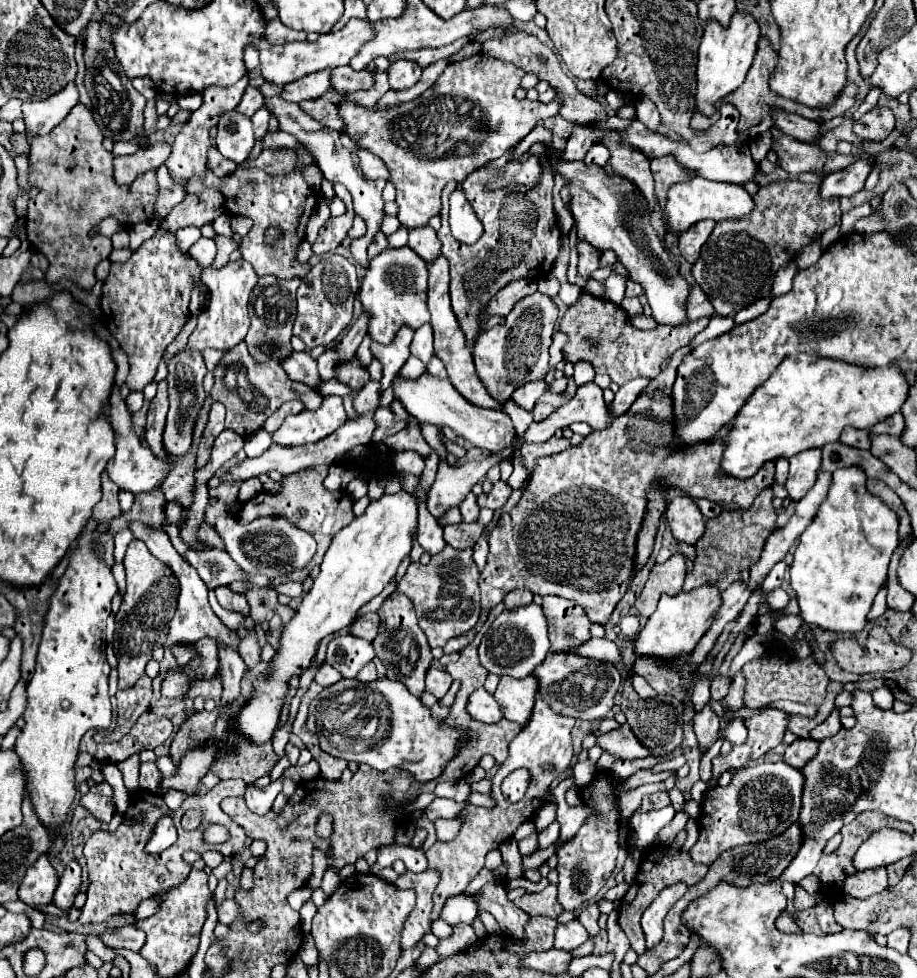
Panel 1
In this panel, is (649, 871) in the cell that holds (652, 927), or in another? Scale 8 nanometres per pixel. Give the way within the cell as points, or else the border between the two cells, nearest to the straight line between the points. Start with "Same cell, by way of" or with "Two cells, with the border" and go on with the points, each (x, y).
Two cells, with the border (647, 950), (641, 926), (641, 918), (644, 911), (648, 909), (666, 887), (671, 887), (676, 883), (685, 883), (689, 888)

